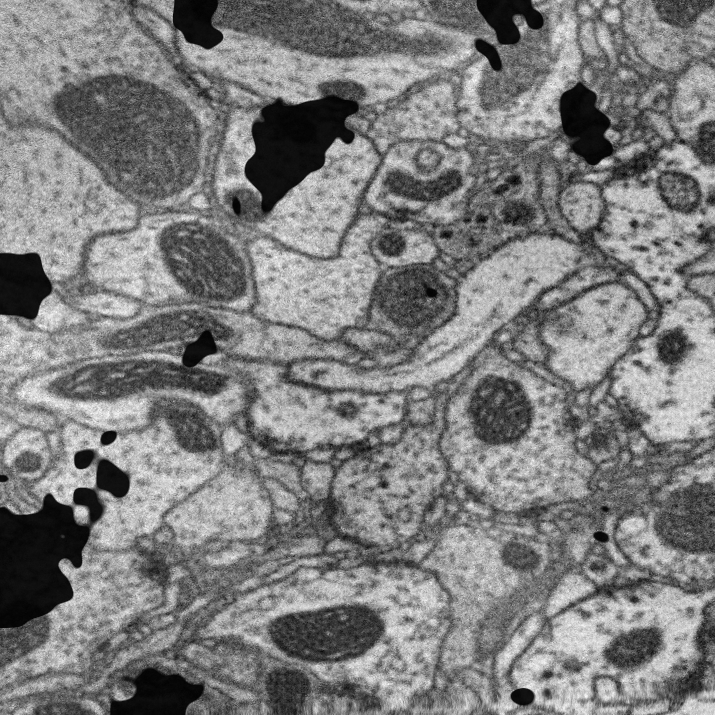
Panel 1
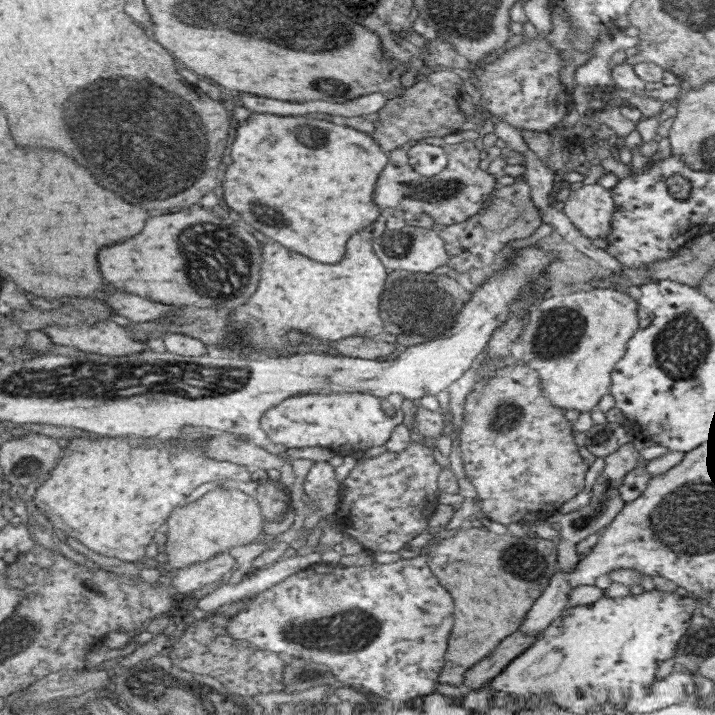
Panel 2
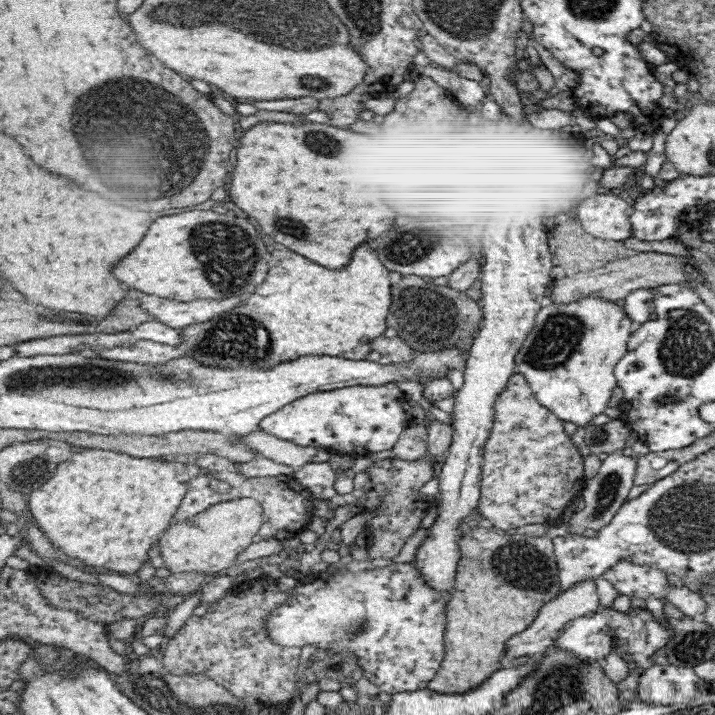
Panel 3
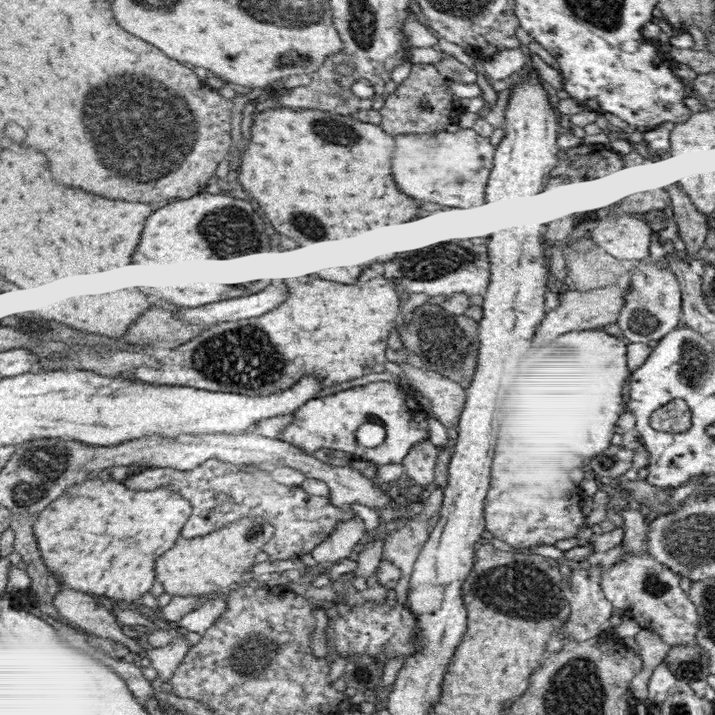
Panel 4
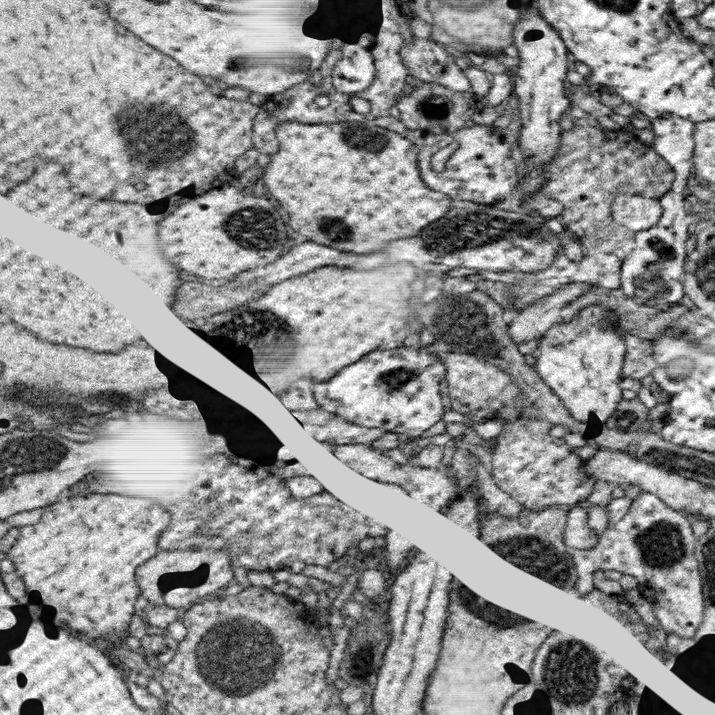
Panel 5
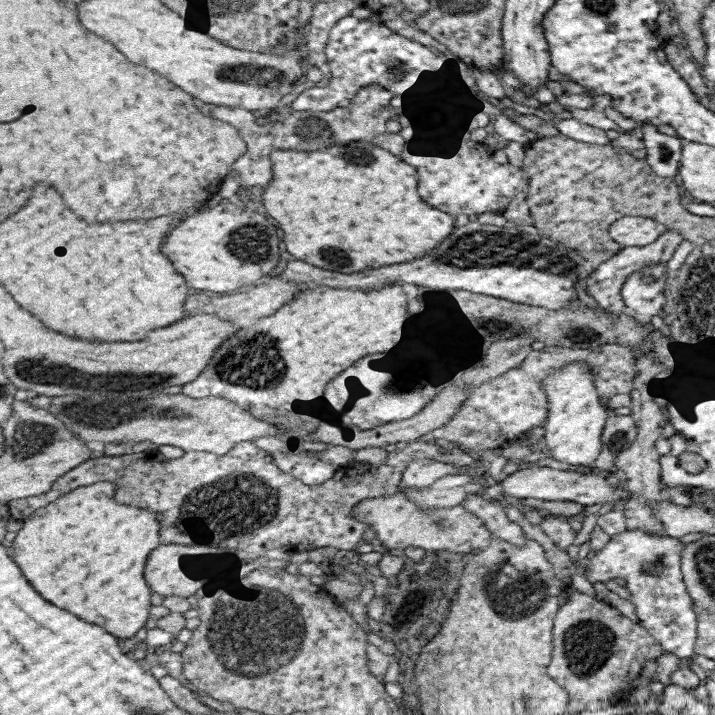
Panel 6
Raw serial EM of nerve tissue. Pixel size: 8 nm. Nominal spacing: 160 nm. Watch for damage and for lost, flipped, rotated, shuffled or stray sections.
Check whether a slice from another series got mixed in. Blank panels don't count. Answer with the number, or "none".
none

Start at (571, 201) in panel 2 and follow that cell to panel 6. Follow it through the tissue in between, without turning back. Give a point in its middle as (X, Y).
(630, 231)

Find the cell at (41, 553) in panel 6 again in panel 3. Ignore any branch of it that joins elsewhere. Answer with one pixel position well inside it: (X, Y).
(102, 506)

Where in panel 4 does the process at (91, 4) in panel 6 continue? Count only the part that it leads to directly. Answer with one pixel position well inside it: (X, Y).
(283, 26)

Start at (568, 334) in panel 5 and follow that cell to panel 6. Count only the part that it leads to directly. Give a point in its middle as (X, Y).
(575, 426)

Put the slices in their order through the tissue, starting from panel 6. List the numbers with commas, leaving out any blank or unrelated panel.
6, 5, 4, 3, 2, 1

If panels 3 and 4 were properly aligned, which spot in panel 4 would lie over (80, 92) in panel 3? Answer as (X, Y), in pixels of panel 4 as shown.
(77, 78)

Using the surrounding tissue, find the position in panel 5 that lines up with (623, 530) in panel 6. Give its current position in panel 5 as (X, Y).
(636, 511)

